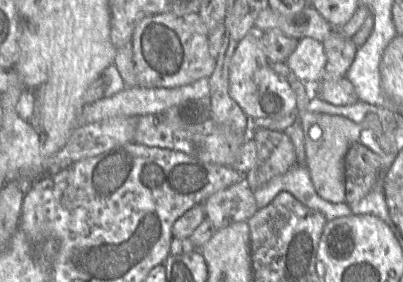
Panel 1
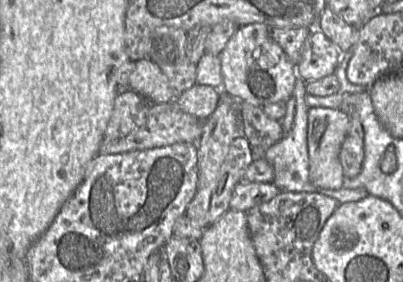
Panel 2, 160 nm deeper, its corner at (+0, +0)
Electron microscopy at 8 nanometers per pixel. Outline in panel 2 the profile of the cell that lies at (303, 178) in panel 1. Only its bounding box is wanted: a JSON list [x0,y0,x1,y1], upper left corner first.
[264,79,368,204]

